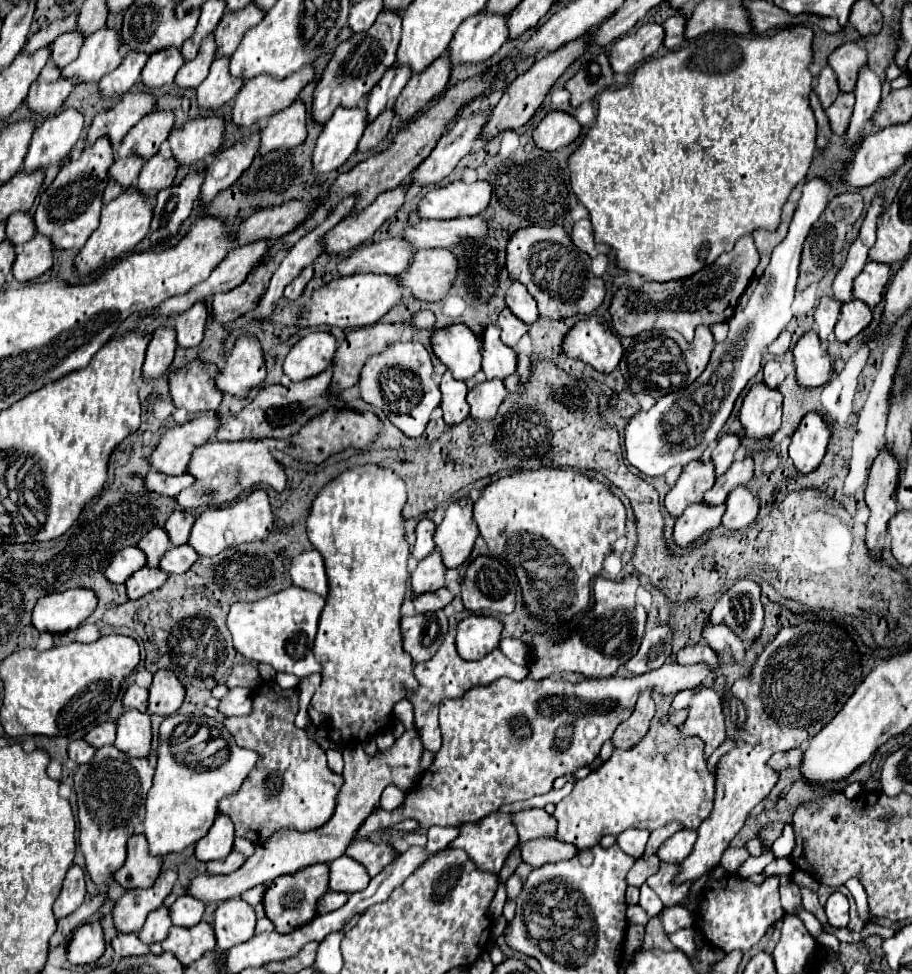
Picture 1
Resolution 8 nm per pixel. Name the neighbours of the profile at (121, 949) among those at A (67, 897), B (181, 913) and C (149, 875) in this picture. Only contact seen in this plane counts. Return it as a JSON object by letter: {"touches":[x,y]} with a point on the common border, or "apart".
{"A":"apart","B":"apart","C":"apart"}

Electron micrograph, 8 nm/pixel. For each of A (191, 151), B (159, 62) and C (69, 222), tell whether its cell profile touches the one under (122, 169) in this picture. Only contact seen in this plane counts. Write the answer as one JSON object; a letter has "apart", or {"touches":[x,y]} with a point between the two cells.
{"A":"apart","B":"apart","C":{"touches":[110,166]}}

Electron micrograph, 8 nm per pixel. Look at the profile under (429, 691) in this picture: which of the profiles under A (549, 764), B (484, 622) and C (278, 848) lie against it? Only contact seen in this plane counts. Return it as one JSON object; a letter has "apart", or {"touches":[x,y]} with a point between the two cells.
{"A":{"touches":[463,695]},"B":{"touches":[464,658]},"C":{"touches":[420,739]}}

